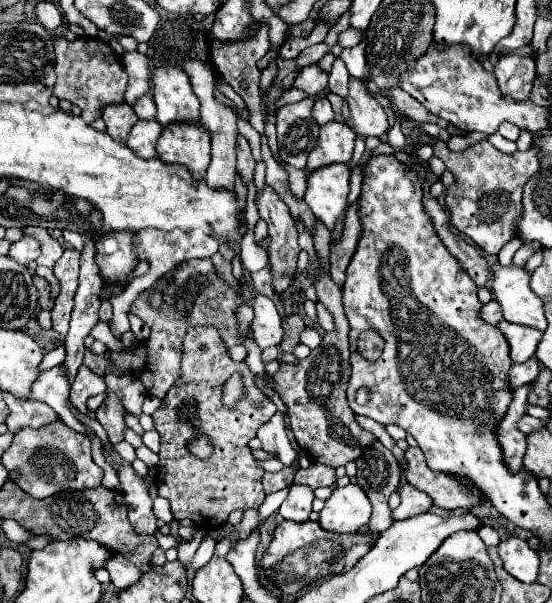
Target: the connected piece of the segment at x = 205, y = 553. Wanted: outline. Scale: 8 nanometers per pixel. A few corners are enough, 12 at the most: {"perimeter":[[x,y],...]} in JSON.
{"perimeter":[[205,536],[193,562],[191,570],[199,568],[211,560],[213,538]]}

